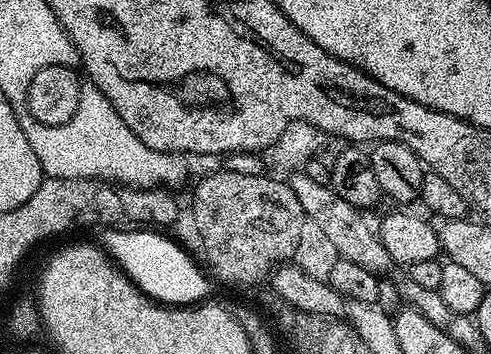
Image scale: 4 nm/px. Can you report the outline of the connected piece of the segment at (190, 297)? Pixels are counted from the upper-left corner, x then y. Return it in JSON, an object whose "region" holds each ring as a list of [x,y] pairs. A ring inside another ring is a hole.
{"region":[[[105,228],[101,231],[100,245],[108,257],[122,270],[140,292],[146,293],[158,303],[169,306],[191,306],[204,301],[209,292],[210,277],[199,270],[193,262],[194,257],[177,240],[157,234],[149,228]]]}

